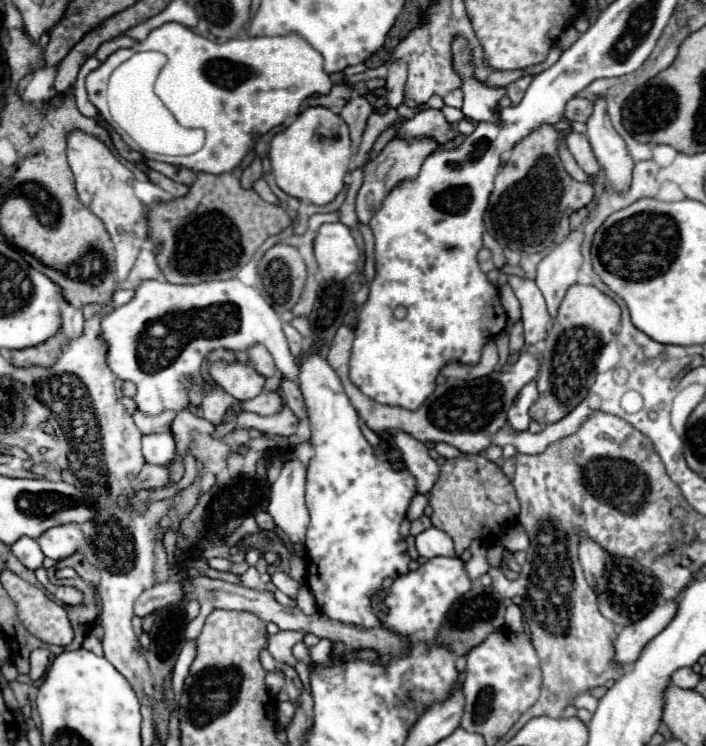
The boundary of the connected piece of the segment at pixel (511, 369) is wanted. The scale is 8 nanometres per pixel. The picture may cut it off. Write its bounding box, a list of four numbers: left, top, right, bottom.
[327,325,539,453]

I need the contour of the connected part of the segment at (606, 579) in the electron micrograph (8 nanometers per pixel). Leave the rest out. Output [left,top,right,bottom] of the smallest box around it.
[575,527,661,625]

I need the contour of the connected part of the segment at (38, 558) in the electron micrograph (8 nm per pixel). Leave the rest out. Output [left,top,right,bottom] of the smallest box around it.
[11,537,45,569]

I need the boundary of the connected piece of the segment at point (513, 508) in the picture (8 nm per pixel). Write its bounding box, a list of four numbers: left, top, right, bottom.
[429,455,519,555]

